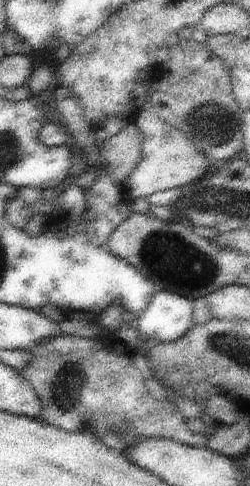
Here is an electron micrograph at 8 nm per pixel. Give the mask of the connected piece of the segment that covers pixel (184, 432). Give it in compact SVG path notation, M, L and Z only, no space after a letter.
M61 331L57 339L49 337L43 345L33 345L29 351L33 359L21 371L21 377L39 395L41 419L49 425L95 434L114 450L120 449L119 441L125 431L140 438L165 437L193 447L206 447L209 437L193 433L175 404L149 394L146 379L133 365L134 352L122 340L87 338Z

